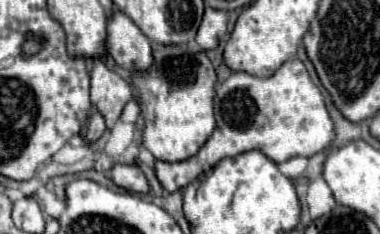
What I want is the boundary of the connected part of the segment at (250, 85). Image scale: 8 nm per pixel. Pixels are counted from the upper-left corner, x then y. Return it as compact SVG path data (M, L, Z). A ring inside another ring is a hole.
M288 59L272 77L266 79L252 77L248 73L232 73L216 87L214 119L214 133L194 157L180 163L154 163L156 177L166 191L172 193L186 187L226 157L258 149L274 163L282 163L292 157L312 157L334 139L334 125L324 107L324 97L298 59Z

